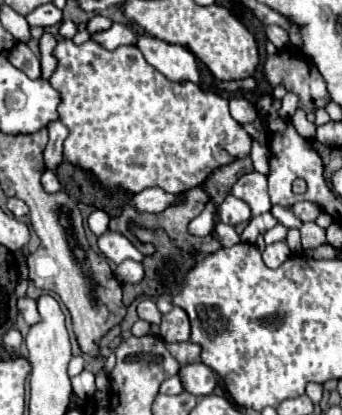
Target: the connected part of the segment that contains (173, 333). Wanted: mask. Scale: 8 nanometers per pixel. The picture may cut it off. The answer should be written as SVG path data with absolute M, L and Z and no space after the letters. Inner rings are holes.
M174 306L168 314L162 316L162 324L160 324L160 336L168 342L186 342L190 338L190 322L188 322L188 314Z

